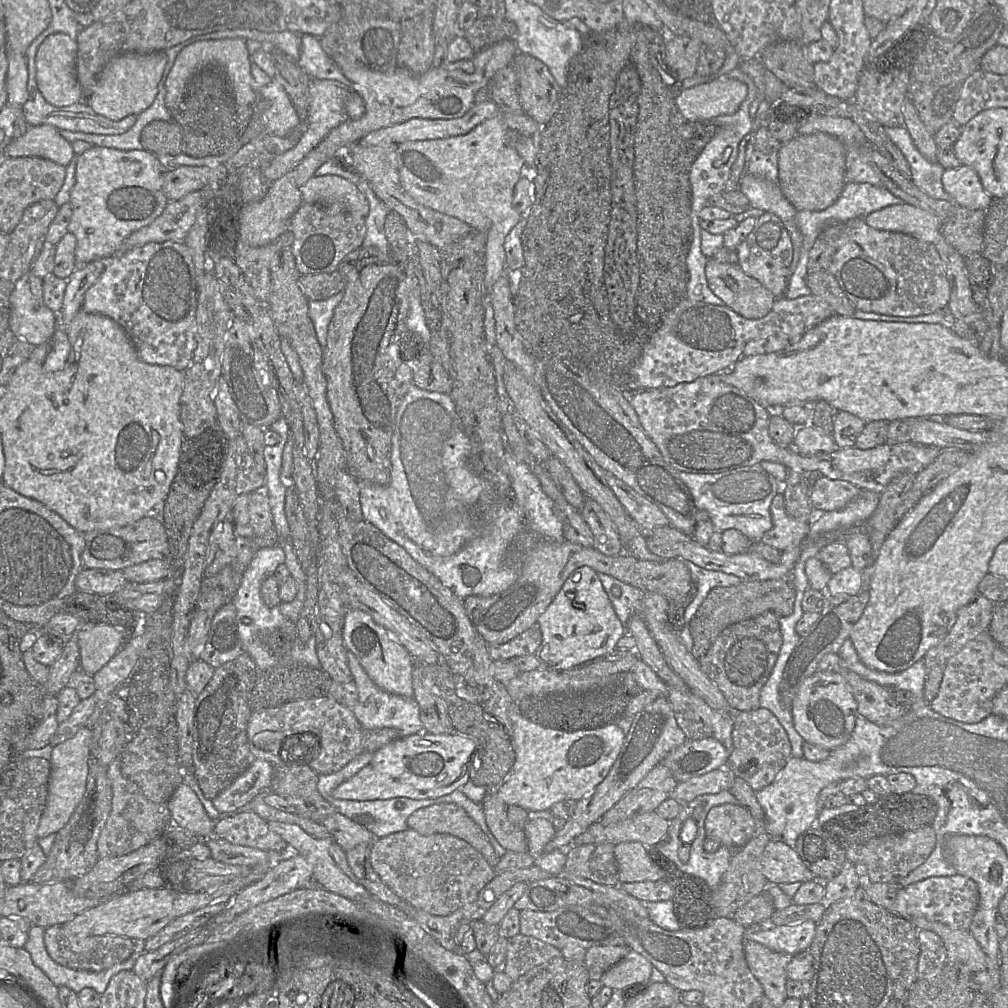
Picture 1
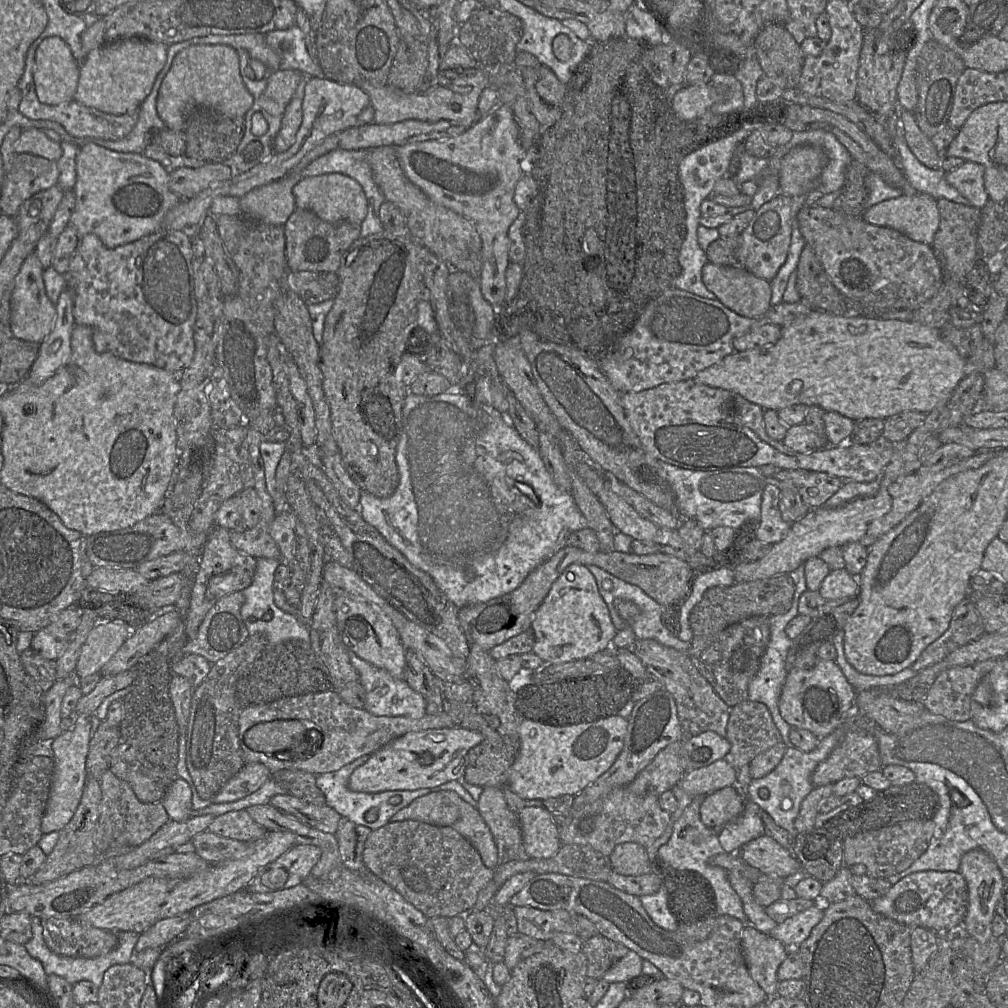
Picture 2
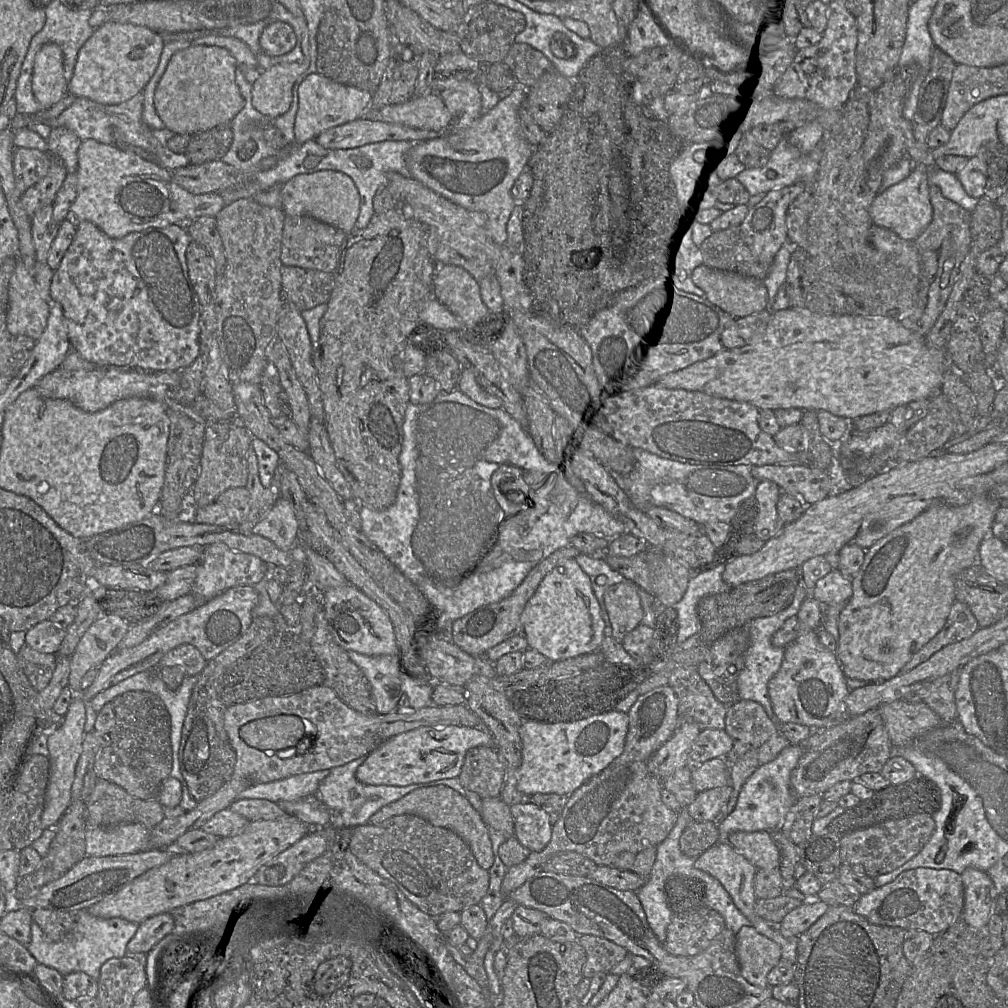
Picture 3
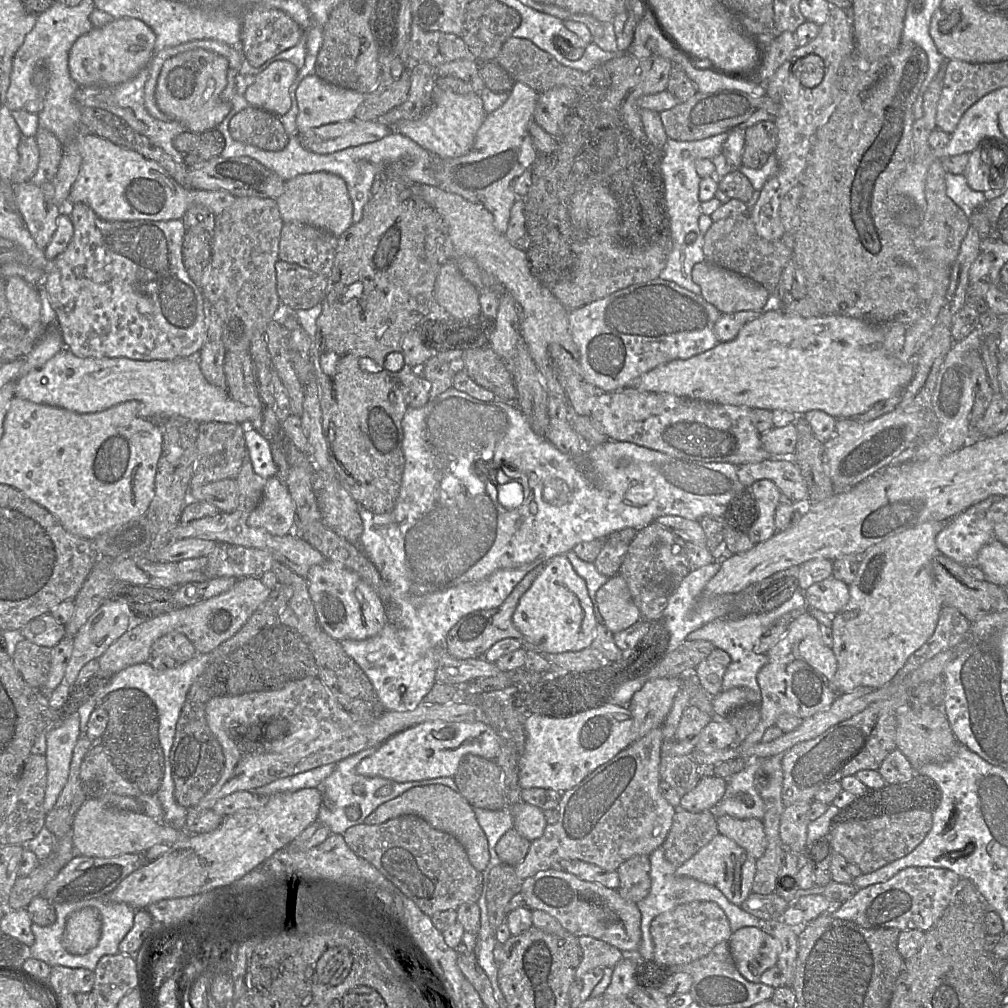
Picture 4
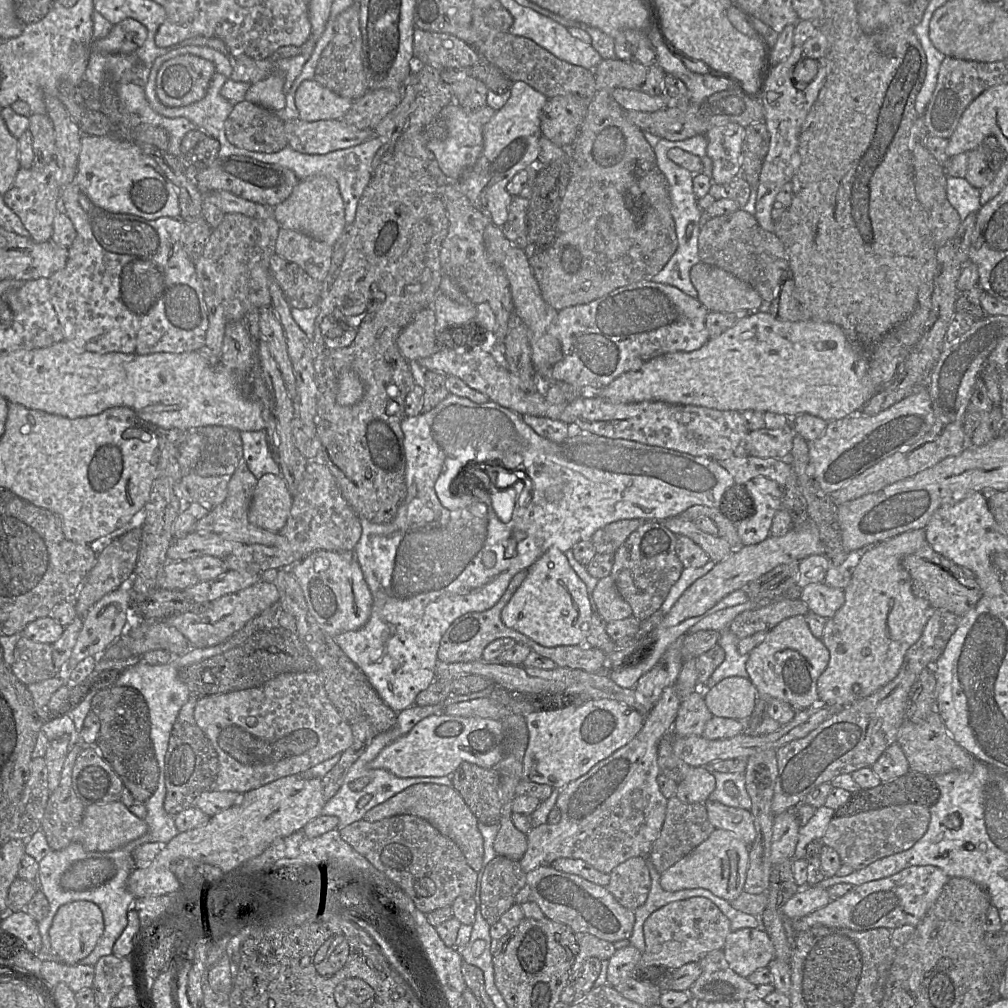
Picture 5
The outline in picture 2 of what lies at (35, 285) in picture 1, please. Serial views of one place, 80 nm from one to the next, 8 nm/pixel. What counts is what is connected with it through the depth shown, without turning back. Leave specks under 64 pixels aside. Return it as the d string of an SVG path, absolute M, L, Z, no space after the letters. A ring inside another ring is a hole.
M35 252L31 253L23 262L17 276L11 295L10 328L14 337L40 344L51 332L55 317L55 305L47 297L43 267Z

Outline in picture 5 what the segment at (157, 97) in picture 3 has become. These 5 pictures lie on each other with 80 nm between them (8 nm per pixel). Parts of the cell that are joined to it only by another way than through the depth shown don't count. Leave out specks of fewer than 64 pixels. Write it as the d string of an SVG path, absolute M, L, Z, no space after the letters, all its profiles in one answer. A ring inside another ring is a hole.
M186 54L165 62L156 79L156 92L168 107L181 107L201 100L215 71L214 64L201 57Z

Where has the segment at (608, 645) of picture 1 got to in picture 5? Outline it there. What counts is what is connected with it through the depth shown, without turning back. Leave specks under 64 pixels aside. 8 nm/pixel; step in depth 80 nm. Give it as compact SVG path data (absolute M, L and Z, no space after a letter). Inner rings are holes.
M551 547L533 565L501 612L503 623L545 647L585 645L592 609L587 586L569 563L567 555Z

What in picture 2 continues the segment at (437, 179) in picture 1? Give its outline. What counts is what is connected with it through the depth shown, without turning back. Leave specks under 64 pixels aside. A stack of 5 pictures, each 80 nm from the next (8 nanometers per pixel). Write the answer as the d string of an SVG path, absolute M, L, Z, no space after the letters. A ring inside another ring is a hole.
M499 103L491 112L486 115L480 116L479 119L465 132L454 136L447 137L435 140L428 140L422 142L416 142L412 144L407 144L401 147L398 147L398 157L402 166L402 169L407 176L407 178L418 188L420 188L434 203L446 207L457 214L465 217L466 219L472 221L478 233L481 236L482 240L482 255L481 262L482 268L480 275L478 277L478 281L480 283L480 288L483 297L488 301L491 306L496 310L501 310L501 308L505 304L505 294L506 294L506 278L505 273L506 269L510 263L509 259L509 238L508 238L508 230L514 220L520 213L518 206L514 202L514 191L517 182L525 172L529 172L529 151L523 147L523 140L520 136L520 130L515 122L513 117L513 111L509 104Z

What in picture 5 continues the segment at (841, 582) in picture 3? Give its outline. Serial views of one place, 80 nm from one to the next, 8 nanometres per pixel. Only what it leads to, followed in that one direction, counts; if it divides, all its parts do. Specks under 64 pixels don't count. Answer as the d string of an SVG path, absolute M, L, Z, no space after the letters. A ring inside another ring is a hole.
M824 582L814 583L803 588L800 599L811 612L829 619L844 605L845 590L829 587Z

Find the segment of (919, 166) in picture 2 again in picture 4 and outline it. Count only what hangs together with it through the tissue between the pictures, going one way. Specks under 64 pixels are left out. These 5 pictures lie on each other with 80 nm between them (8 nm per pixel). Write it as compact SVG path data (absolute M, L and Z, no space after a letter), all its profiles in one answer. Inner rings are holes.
M946 172L946 194L958 205L967 217L973 214L975 210L983 207L987 200L982 191L975 191L970 188L963 174L952 174Z

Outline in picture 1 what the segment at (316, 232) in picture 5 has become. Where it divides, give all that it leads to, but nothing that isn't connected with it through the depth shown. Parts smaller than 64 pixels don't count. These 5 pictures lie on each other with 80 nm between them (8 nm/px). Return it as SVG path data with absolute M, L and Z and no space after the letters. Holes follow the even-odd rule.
M313 175L301 188L303 203L321 205L335 215L350 213L366 218L369 203L356 184L339 175Z

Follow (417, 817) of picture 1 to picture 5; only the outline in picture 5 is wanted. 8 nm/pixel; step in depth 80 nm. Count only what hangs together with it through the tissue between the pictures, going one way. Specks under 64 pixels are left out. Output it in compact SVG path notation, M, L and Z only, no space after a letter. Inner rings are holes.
M433 783L411 785L385 802L371 808L364 815L364 819L368 822L377 822L397 815L414 815L427 820L441 834L458 845L467 864L474 871L481 870L484 847L483 837L478 829L478 820L454 787Z

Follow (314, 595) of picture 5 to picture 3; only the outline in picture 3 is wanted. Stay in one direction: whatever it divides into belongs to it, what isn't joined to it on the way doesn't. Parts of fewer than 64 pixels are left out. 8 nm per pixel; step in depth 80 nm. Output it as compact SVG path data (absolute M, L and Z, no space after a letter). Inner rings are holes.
M352 584L327 588L321 592L325 616L334 641L346 651L368 656L398 655L393 624L384 609Z

